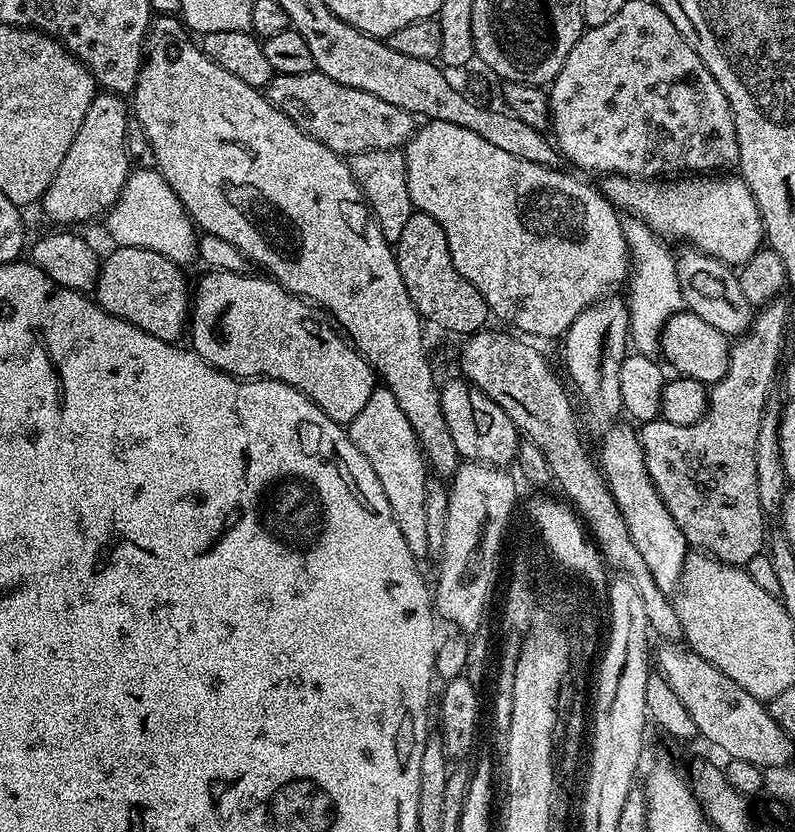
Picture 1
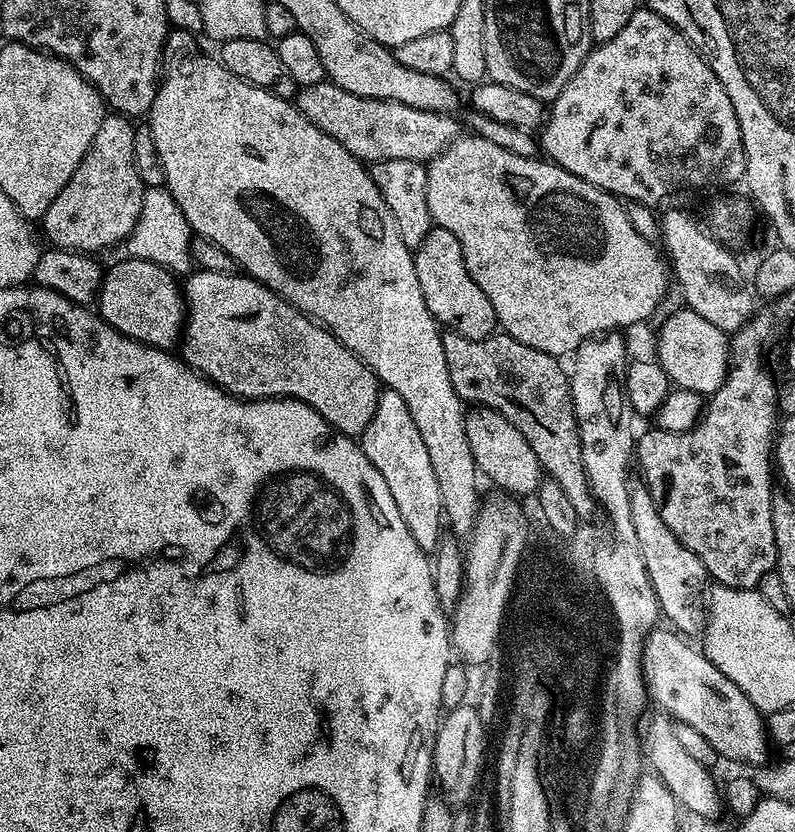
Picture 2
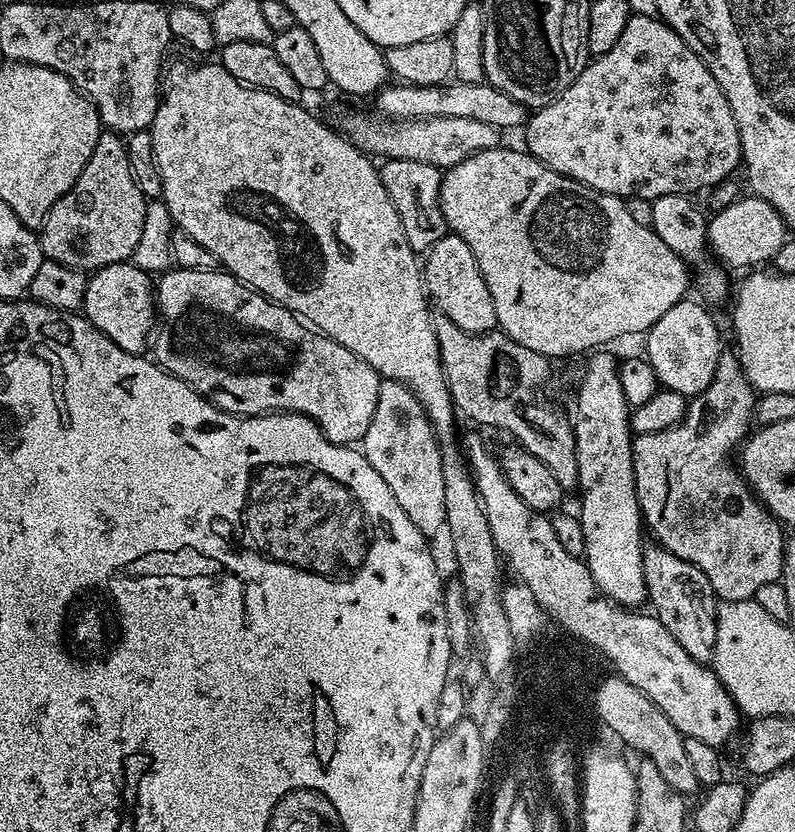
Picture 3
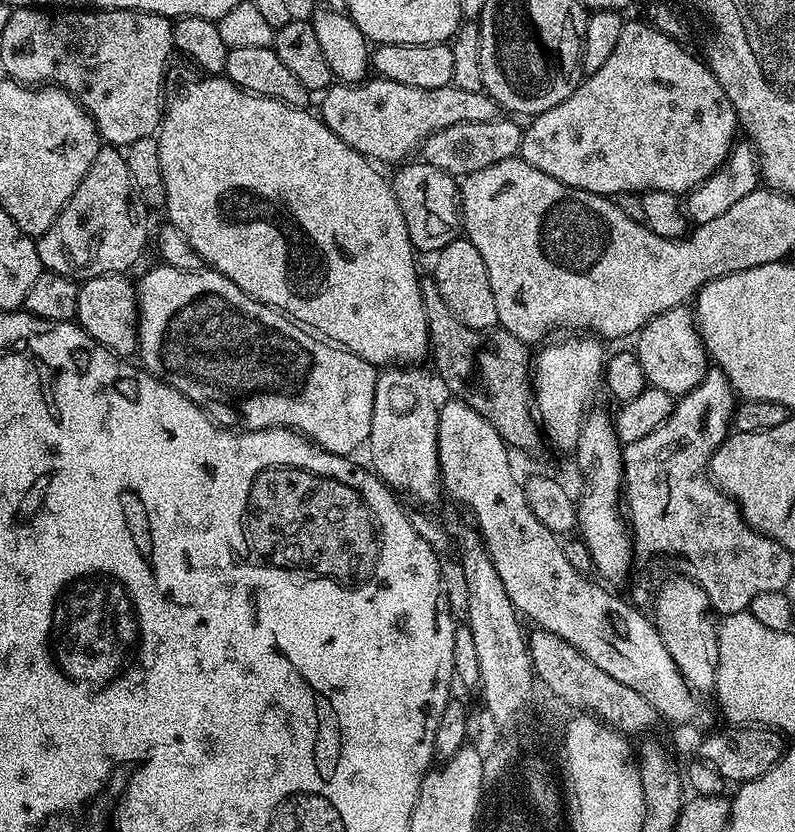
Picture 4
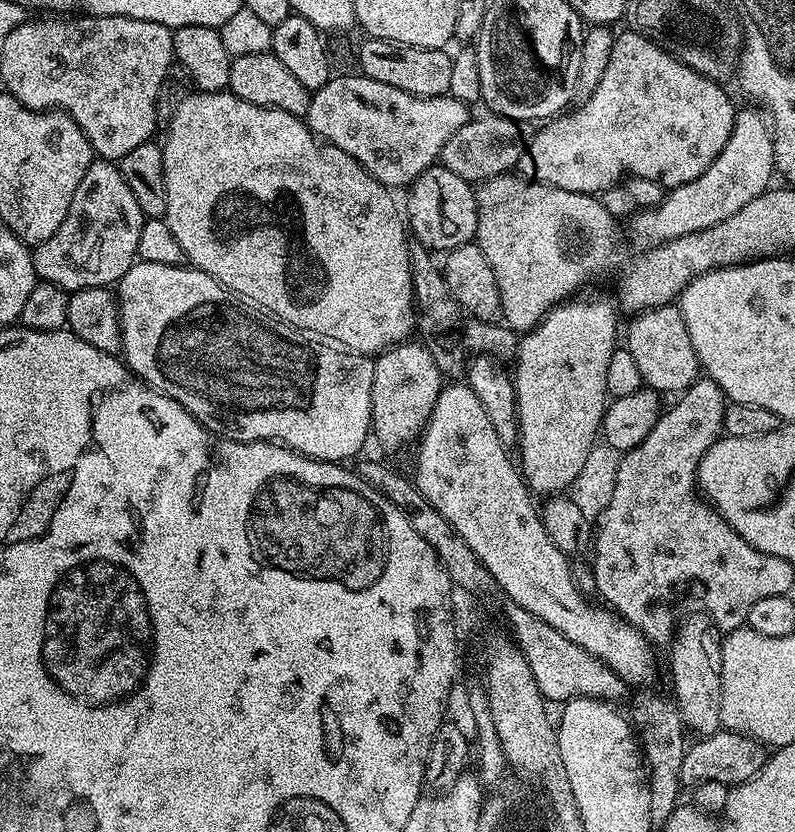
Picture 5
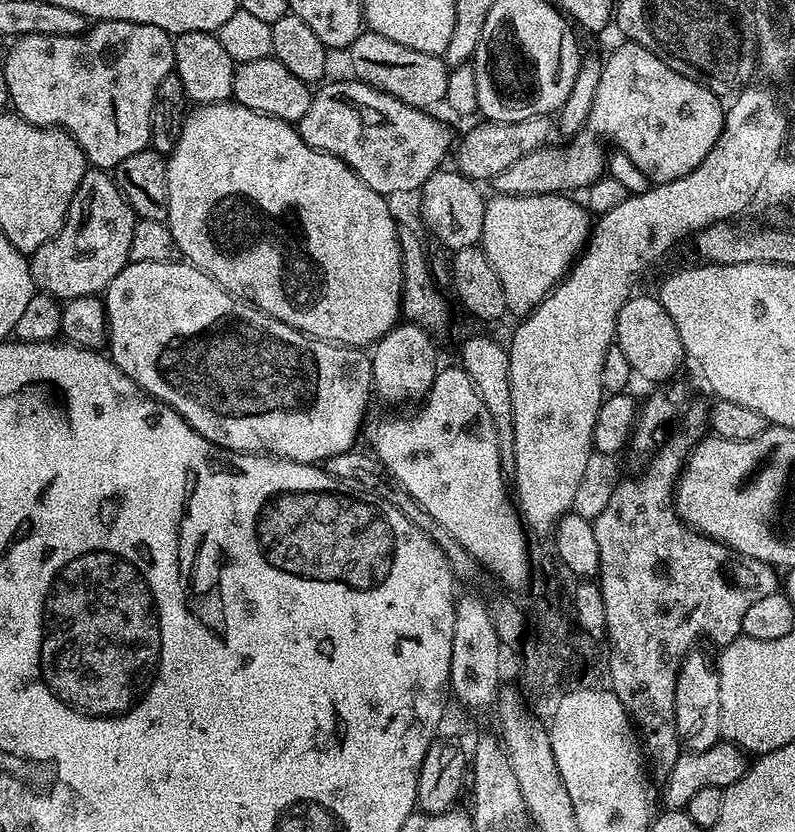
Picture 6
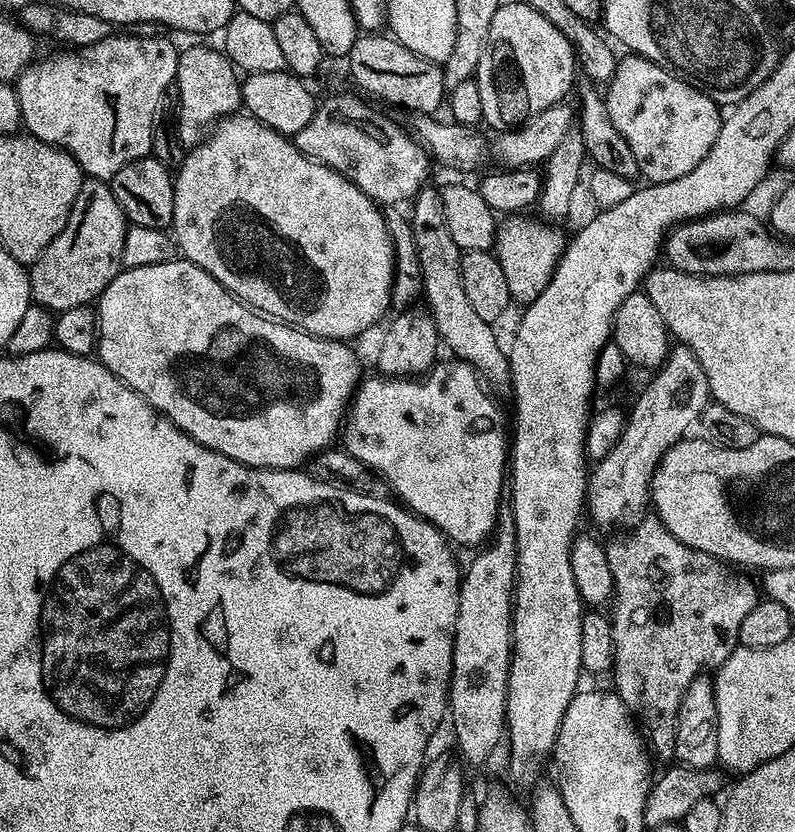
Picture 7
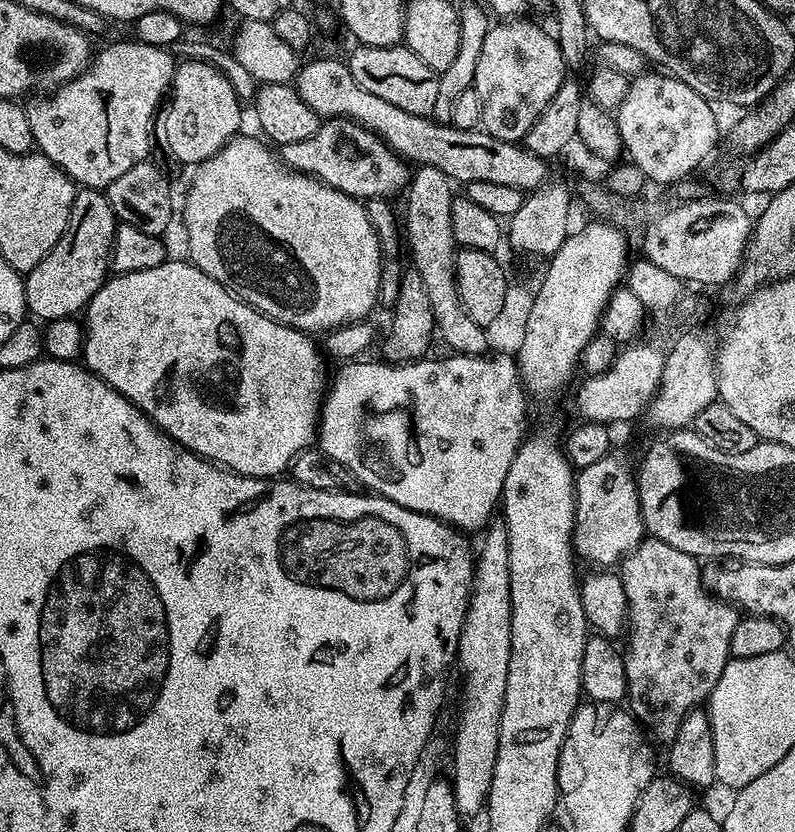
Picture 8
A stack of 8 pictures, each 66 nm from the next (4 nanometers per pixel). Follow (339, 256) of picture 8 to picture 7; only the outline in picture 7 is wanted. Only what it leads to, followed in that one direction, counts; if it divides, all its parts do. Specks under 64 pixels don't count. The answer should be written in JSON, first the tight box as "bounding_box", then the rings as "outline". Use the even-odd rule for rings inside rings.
{"bounding_box":[170,114,396,342],"outline":[[[247,114],[225,116],[208,133],[206,139],[189,152],[192,153],[180,164],[180,173],[177,171],[174,176],[174,218],[170,225],[174,243],[183,259],[206,270],[227,292],[232,293],[249,308],[273,320],[290,324],[301,332],[321,336],[324,340],[352,342],[355,336],[362,335],[367,328],[374,327],[380,319],[383,321],[389,315],[392,302],[392,276],[396,272],[394,246],[384,221],[381,205],[370,199],[362,190],[358,190],[354,182],[350,182],[340,172],[335,172],[330,166],[320,164],[317,160],[302,154],[289,137],[270,130],[270,126],[258,122]]]}

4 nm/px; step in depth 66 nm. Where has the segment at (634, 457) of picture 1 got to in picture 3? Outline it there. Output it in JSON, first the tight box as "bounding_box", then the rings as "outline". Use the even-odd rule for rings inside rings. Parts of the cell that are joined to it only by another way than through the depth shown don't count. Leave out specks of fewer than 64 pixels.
{"bounding_box":[643,546,718,665],"outline":[[[659,546],[643,549],[645,590],[651,611],[660,619],[662,626],[674,636],[679,646],[690,658],[707,665],[714,655],[716,645],[716,609],[718,597],[710,586],[710,578],[681,556]]]}

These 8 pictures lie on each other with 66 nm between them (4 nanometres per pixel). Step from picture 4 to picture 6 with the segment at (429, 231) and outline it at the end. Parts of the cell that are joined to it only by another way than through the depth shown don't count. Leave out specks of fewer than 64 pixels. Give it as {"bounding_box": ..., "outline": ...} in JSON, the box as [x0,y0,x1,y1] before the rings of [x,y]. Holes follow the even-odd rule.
{"bounding_box":[418,170,486,250],"outline":[[[441,170],[424,183],[418,193],[423,227],[433,232],[449,250],[474,248],[480,243],[484,222],[486,196],[479,192],[477,181],[468,179],[458,170]]]}

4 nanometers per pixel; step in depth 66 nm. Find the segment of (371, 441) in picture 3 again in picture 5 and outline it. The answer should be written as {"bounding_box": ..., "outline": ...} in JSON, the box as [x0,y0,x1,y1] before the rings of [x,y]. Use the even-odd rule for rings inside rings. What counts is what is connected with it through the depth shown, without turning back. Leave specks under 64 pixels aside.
{"bounding_box":[372,342,446,452],"outline":[[[405,342],[385,348],[375,357],[372,387],[372,431],[386,451],[392,452],[403,444],[411,445],[428,424],[428,415],[438,402],[438,394],[446,380],[438,362],[434,362],[427,343]]]}

